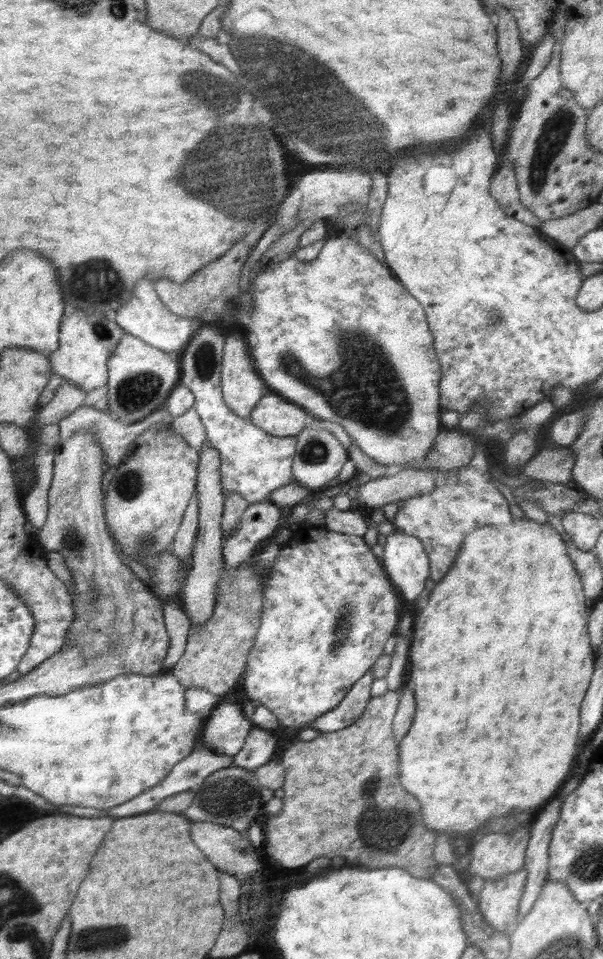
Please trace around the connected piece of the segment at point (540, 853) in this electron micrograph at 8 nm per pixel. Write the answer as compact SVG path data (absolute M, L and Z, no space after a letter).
M563 799L552 800L531 824L531 837L525 852L524 867L528 871L524 892L519 904L519 918L524 918L548 880L548 847Z

